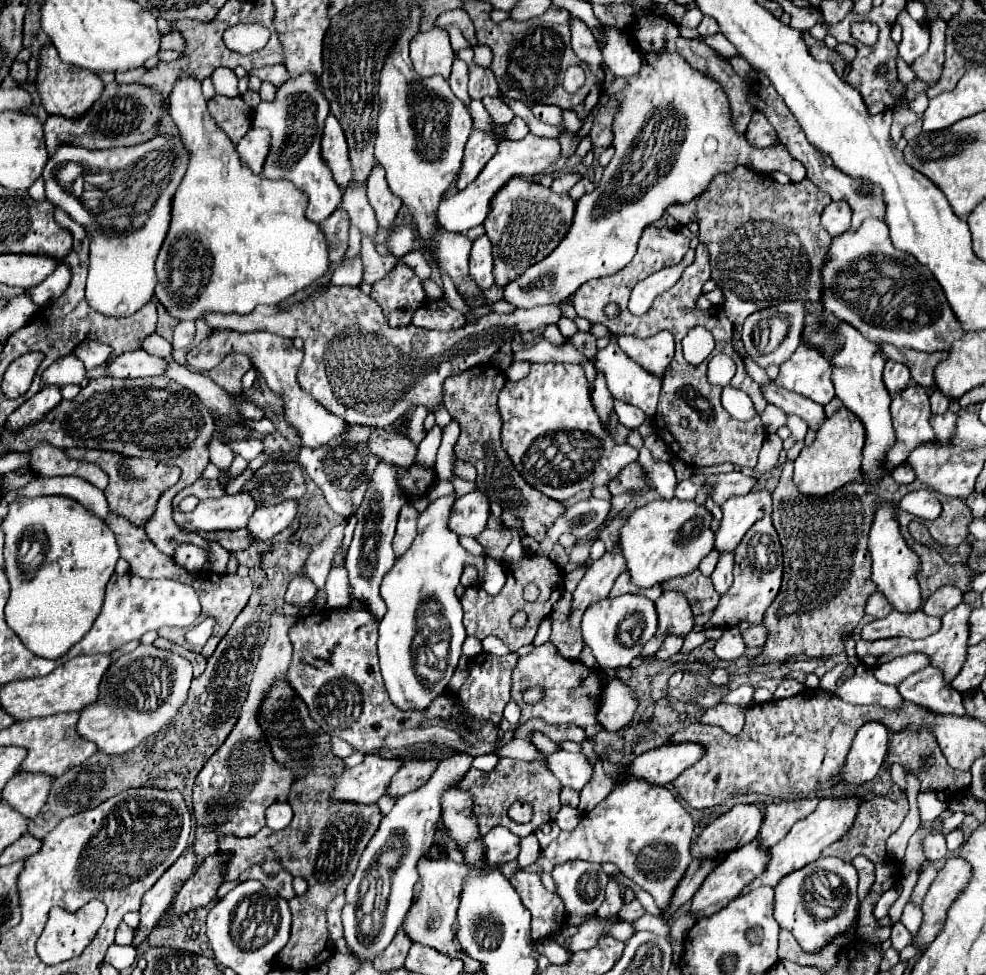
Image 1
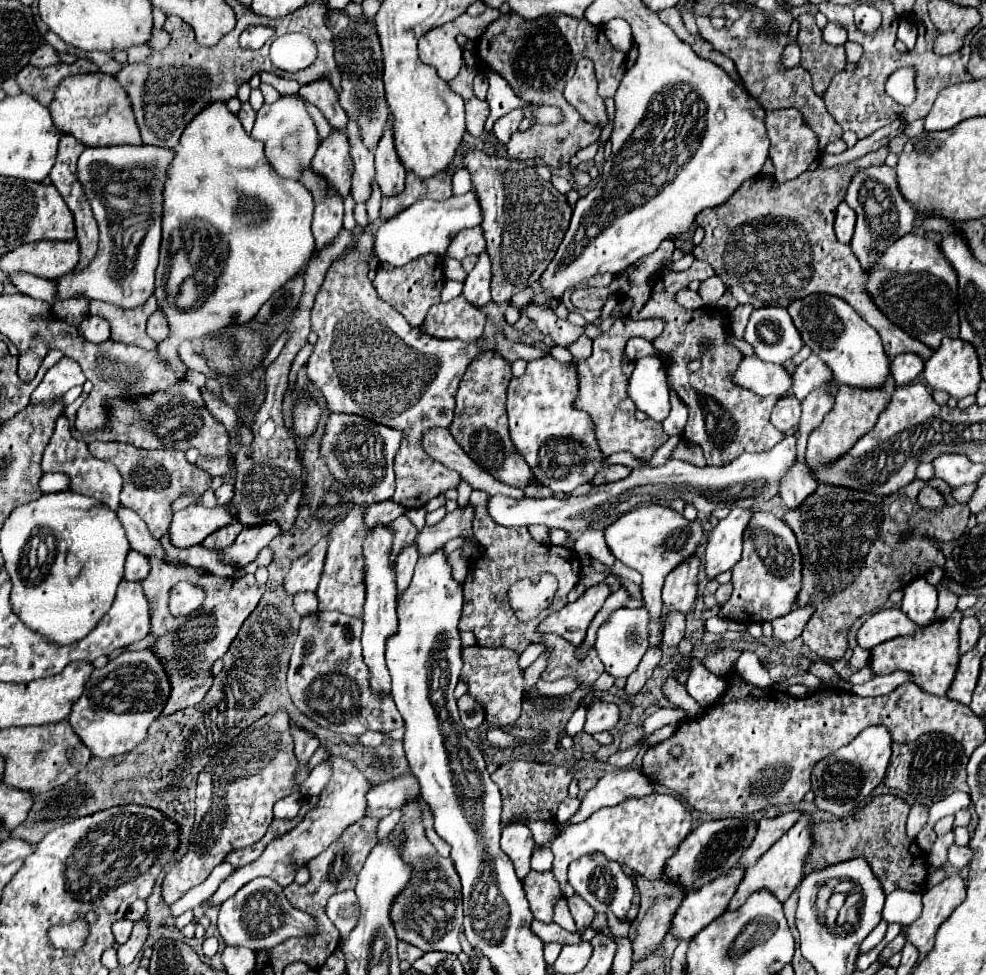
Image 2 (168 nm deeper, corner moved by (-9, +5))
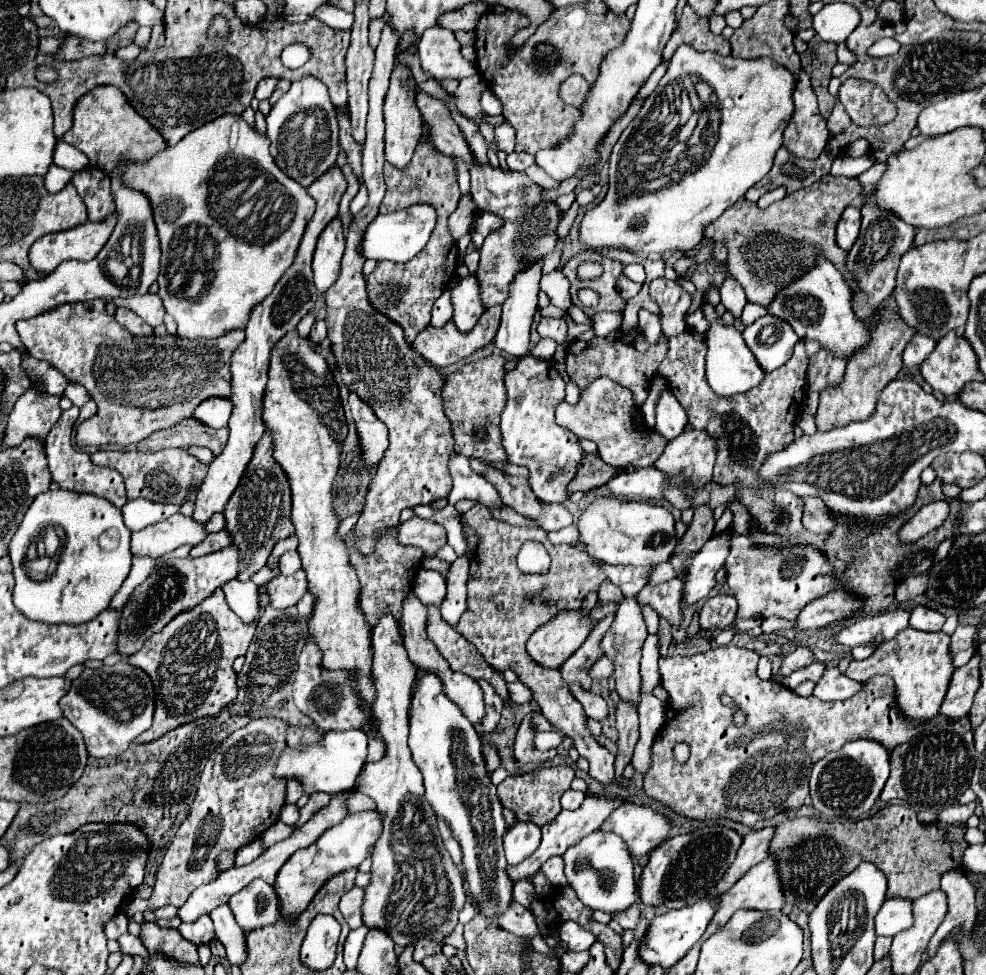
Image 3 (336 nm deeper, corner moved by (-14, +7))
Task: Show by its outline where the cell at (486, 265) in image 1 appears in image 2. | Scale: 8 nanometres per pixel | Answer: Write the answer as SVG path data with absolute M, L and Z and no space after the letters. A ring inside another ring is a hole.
M486 252L480 254L478 264L474 266L474 270L464 280L462 296L474 308L482 308L490 302L490 258Z

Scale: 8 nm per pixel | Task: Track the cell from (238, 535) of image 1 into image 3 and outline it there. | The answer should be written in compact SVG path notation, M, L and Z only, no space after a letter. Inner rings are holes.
M219 530L219 532L213 532L209 534L201 544L197 544L193 550L191 550L191 556L205 556L209 552L215 552L215 550L221 550L225 546L231 546L231 536L227 536L227 530Z

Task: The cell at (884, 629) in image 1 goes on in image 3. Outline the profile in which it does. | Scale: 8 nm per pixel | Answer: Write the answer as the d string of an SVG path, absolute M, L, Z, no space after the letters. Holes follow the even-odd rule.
M903 608L891 610L891 612L887 610L877 616L865 616L865 618L859 618L855 622L847 624L837 634L837 642L843 646L849 646L849 648L871 644L877 640L877 636L881 636L881 640L887 642L887 640L895 638L907 626L909 626L907 610L903 610Z

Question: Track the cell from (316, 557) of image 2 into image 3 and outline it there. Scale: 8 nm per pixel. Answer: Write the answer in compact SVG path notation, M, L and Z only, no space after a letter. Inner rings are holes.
M297 570L291 576L277 576L271 582L267 582L267 594L273 608L289 608L295 606L297 600L309 590L307 578L303 570Z

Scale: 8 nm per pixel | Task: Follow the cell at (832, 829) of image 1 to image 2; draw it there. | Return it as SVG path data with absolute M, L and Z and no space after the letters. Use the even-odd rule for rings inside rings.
M802 816L768 852L764 852L760 856L760 860L750 866L746 872L744 872L744 878L742 882L738 884L732 900L728 902L728 908L726 910L738 910L746 898L758 890L768 890L770 894L774 894L780 902L786 902L786 898L794 892L794 888L800 884L800 878L802 878L802 868L804 868L804 858L806 854L810 852L810 846L814 846L814 842L810 840L808 836L808 828L810 824L814 824L814 820L810 816Z

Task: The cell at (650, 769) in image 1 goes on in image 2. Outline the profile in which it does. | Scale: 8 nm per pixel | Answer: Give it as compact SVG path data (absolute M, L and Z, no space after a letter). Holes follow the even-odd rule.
M618 770L612 774L604 774L598 784L582 798L576 814L566 824L560 824L558 834L564 830L564 826L584 822L604 806L616 806L628 798L642 798L646 794L652 794L652 788L654 782L650 782L650 778L642 774L642 770Z

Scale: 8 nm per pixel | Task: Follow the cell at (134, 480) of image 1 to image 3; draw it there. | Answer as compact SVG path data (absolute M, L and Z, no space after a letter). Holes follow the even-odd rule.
M167 448L157 452L111 452L111 450L99 450L91 454L91 462L99 466L109 466L121 472L127 486L127 496L133 498L147 498L153 502L163 504L183 504L183 498L187 494L189 486L199 486L207 476L207 466L201 464L195 456L181 448Z

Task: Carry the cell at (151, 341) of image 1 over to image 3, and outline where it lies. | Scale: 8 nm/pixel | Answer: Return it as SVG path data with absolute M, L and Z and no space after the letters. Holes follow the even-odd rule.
M143 294L143 296L131 296L131 298L118 298L114 299L115 306L125 306L125 308L131 308L133 312L137 312L147 324L151 324L153 328L155 326L161 326L163 324L163 318L165 318L165 308L163 308L163 302L159 300L157 294Z

